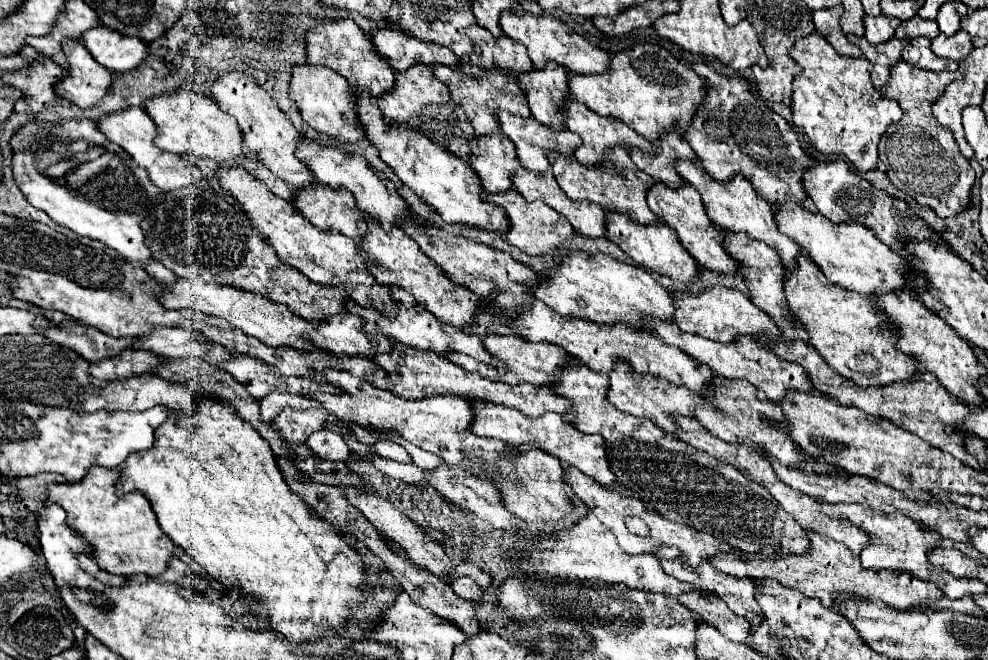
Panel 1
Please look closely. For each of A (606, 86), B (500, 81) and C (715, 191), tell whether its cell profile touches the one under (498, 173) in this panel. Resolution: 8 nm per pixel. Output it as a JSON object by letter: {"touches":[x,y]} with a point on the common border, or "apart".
{"A":"apart","B":{"touches":[487,133]},"C":"apart"}

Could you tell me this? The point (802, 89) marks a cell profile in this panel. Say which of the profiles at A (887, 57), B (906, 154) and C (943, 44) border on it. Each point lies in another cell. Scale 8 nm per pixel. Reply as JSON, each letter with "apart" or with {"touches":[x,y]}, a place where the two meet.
{"A":{"touches":[871,72]},"B":{"touches":[888,126]},"C":"apart"}

